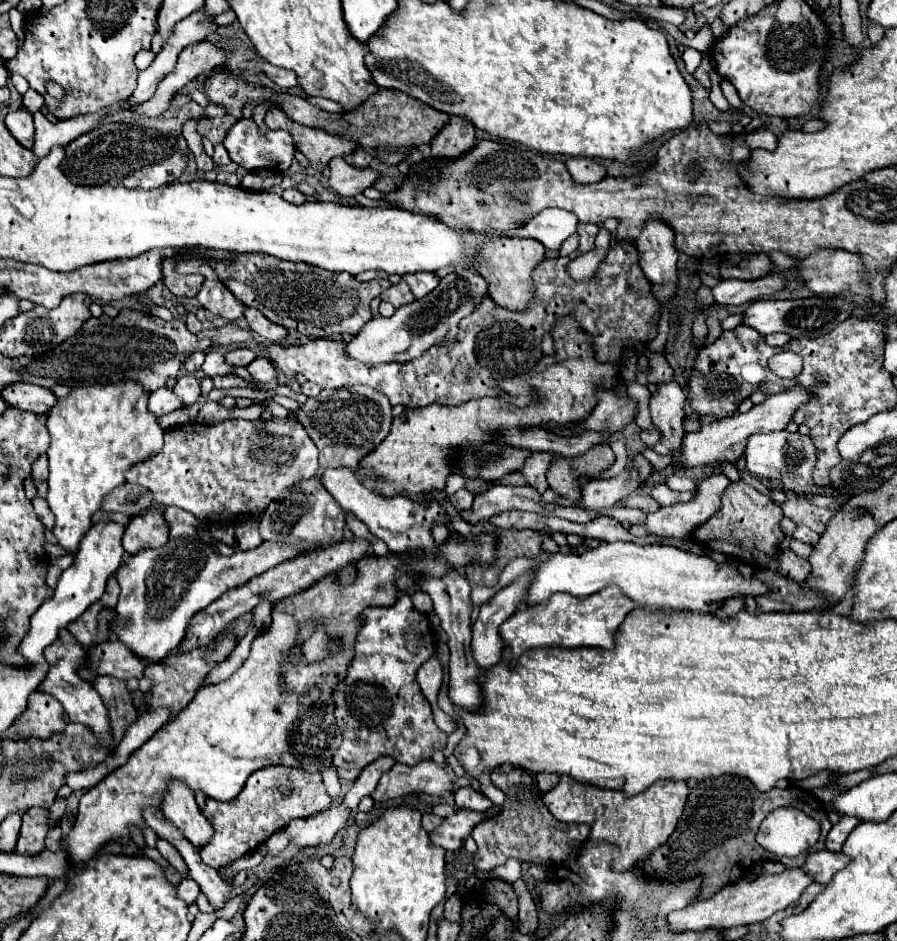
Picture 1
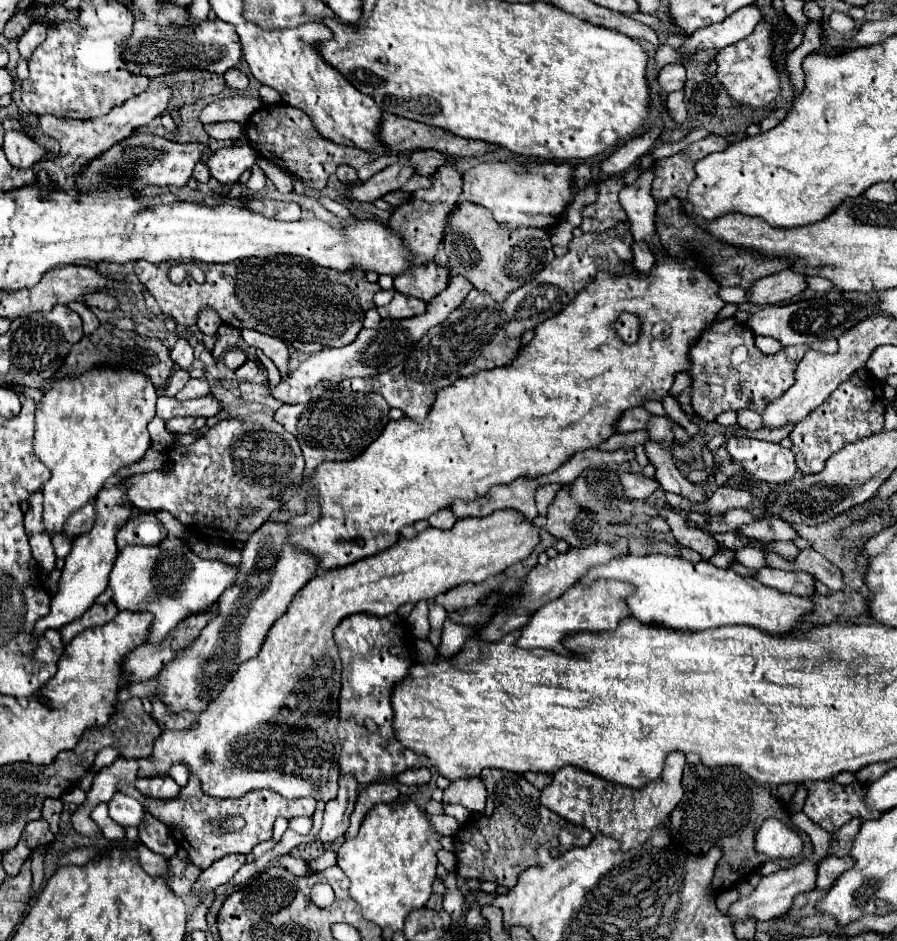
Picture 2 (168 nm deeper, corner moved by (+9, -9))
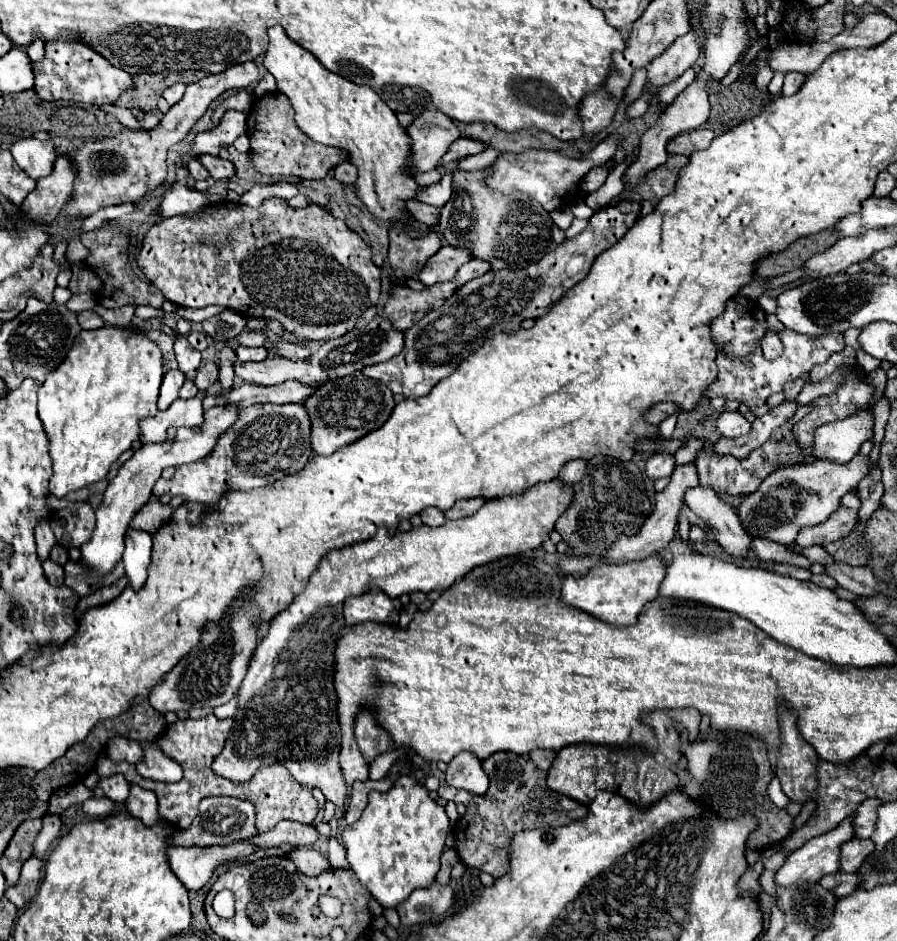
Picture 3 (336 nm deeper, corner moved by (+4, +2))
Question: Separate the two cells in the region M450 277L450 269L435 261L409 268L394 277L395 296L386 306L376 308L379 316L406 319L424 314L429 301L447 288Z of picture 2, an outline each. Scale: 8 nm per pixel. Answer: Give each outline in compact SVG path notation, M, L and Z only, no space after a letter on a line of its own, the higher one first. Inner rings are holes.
M431 261L423 266L409 268L400 276L394 277L394 288L396 292L429 303L447 288L450 277L450 269Z
M395 292L393 300L386 306L376 308L381 319L394 318L406 319L420 316L427 311L428 303L424 300L419 300L413 296L407 296L400 292Z

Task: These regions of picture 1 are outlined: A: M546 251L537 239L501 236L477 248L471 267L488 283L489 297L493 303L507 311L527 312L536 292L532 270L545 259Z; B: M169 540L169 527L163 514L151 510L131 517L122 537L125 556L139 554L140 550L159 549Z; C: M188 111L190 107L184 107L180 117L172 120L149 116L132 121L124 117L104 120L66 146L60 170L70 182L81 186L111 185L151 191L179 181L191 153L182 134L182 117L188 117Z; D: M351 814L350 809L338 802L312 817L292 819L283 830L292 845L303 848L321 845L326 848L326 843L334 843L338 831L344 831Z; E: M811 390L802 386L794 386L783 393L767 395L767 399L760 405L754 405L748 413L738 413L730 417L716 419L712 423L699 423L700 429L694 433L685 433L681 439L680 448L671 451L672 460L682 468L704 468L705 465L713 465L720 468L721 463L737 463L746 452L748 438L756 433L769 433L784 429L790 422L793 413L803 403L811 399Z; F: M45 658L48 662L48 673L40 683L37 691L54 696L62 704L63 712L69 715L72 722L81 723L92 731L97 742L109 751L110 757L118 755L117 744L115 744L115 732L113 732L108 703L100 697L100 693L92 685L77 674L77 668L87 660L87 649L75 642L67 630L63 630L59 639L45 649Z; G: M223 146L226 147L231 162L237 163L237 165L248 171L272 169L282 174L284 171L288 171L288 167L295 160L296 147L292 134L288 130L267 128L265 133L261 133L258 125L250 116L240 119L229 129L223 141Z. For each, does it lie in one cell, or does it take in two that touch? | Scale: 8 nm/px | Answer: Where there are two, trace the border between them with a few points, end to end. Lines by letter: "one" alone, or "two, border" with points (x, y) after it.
A: one
B: one
C: one
D: one
E: one
F: one
G: one

